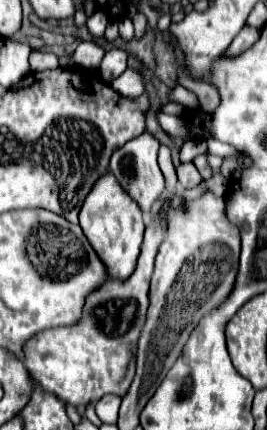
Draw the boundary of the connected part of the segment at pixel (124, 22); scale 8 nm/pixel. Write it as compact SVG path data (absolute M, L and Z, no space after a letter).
M122 17L119 20L119 35L124 42L130 42L134 37L132 21L127 17Z

